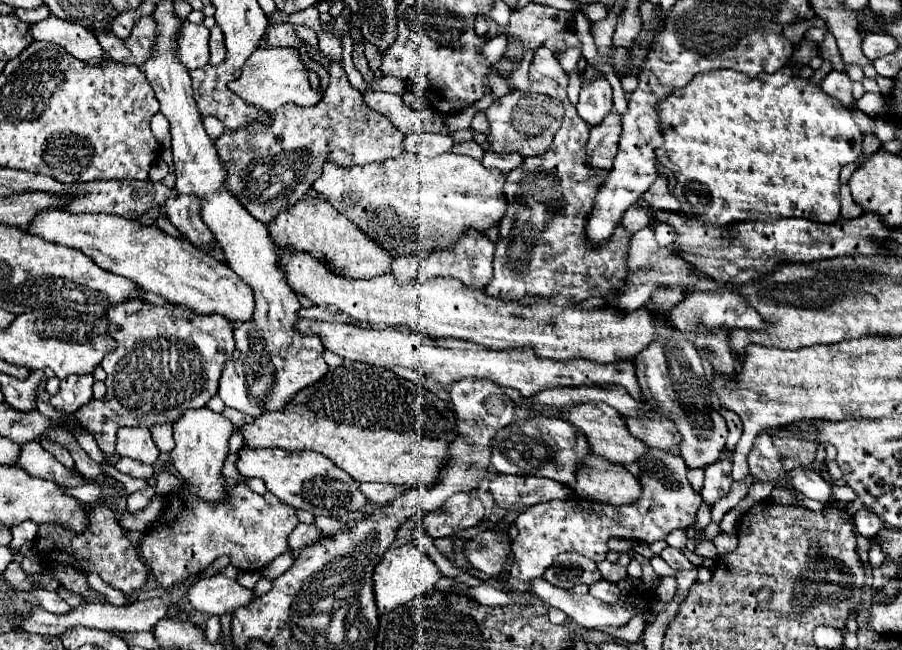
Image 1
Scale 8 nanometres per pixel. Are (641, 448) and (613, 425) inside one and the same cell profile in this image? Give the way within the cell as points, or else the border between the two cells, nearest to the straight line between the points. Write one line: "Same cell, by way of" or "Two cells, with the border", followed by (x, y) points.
Same cell, by way of (625, 442)

